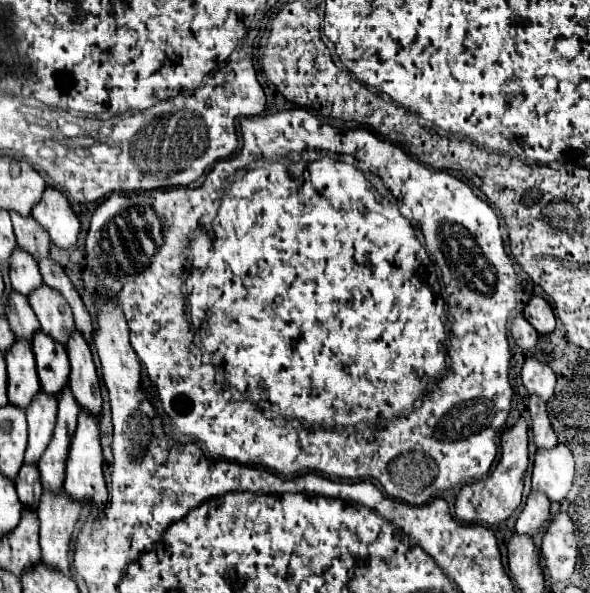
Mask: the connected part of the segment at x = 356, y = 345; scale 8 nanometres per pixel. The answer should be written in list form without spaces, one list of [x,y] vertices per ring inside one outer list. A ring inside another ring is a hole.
[[[302,107],[288,109],[288,111],[280,111],[280,113],[242,117],[242,119],[240,119],[240,131],[242,132],[242,139],[244,142],[242,145],[242,161],[250,161],[250,163],[254,163],[256,159],[290,159],[290,155],[294,155],[294,153],[302,153],[302,151],[306,151],[306,149],[318,149],[318,151],[344,153],[344,155],[348,155],[348,157],[352,159],[352,165],[354,165],[354,167],[352,167],[352,165],[346,165],[346,163],[342,163],[342,161],[336,161],[336,159],[324,157],[324,159],[314,161],[314,163],[306,163],[306,161],[298,161],[298,163],[266,163],[266,165],[260,167],[260,169],[252,169],[252,171],[248,171],[240,181],[234,181],[234,183],[232,183],[232,189],[226,191],[226,197],[222,199],[222,205],[220,205],[220,211],[218,211],[218,217],[214,219],[214,223],[210,225],[210,229],[200,229],[200,219],[202,219],[202,215],[208,211],[208,205],[212,205],[212,201],[216,201],[216,199],[220,197],[220,191],[222,191],[222,183],[220,183],[220,179],[218,179],[218,173],[214,173],[214,171],[208,173],[204,185],[198,187],[198,189],[180,187],[180,189],[174,189],[174,191],[152,191],[152,193],[132,193],[132,195],[112,193],[112,195],[110,195],[104,203],[100,203],[98,209],[94,211],[92,221],[90,221],[90,229],[88,229],[88,235],[86,235],[88,265],[92,267],[92,271],[94,271],[96,277],[98,277],[98,289],[102,289],[102,291],[106,291],[106,293],[112,293],[112,297],[118,299],[118,305],[122,307],[124,317],[126,317],[126,323],[128,323],[128,329],[130,329],[130,343],[132,343],[132,347],[134,347],[138,359],[144,363],[144,367],[146,367],[146,371],[148,371],[148,375],[150,375],[150,381],[156,385],[156,389],[158,389],[158,397],[160,397],[160,401],[162,401],[162,407],[164,407],[166,415],[170,415],[170,419],[172,419],[174,431],[180,433],[180,435],[186,435],[186,437],[190,437],[190,439],[200,439],[200,441],[204,443],[204,451],[206,451],[206,455],[210,455],[212,459],[230,459],[230,461],[248,463],[248,465],[262,465],[262,467],[266,467],[266,469],[270,469],[270,471],[274,471],[274,473],[278,473],[278,475],[282,475],[282,477],[296,477],[298,473],[308,473],[308,471],[318,471],[318,473],[326,473],[326,475],[332,475],[332,477],[342,477],[342,479],[370,479],[370,477],[372,477],[372,479],[380,481],[380,485],[384,487],[384,491],[386,491],[390,497],[400,499],[400,501],[406,501],[406,503],[410,503],[410,505],[424,505],[424,503],[428,503],[438,491],[454,489],[454,487],[458,487],[458,485],[462,485],[462,483],[470,483],[470,481],[474,481],[474,479],[484,477],[484,475],[490,471],[490,467],[492,467],[492,463],[494,463],[494,459],[496,459],[496,451],[498,451],[498,449],[496,449],[496,437],[498,437],[500,429],[502,429],[504,423],[506,423],[506,417],[508,417],[508,411],[510,411],[510,401],[512,401],[512,387],[510,387],[510,381],[508,381],[510,349],[508,349],[508,339],[506,339],[506,323],[508,323],[508,319],[510,319],[510,315],[512,315],[512,311],[514,311],[514,307],[516,307],[516,303],[518,303],[518,299],[516,299],[516,273],[514,273],[512,261],[508,259],[508,255],[506,255],[506,251],[504,251],[504,241],[502,241],[500,223],[498,223],[496,213],[490,209],[490,205],[488,205],[486,201],[482,201],[482,199],[474,193],[469,185],[462,183],[460,179],[456,179],[454,175],[450,175],[447,171],[433,170],[418,161],[414,161],[414,159],[412,159],[408,153],[404,153],[400,147],[396,147],[394,143],[388,143],[388,141],[378,139],[372,131],[368,131],[368,129],[364,129],[364,127],[358,127],[358,129],[346,129],[346,131],[340,131],[340,129],[336,129],[336,127],[330,127],[330,125],[324,123],[318,115],[314,115],[312,111],[302,109]],[[362,171],[364,171],[364,173],[374,173],[374,175],[378,175],[378,177],[384,181],[384,185],[390,189],[390,193],[392,193],[401,203],[399,204],[400,211],[398,211],[396,205],[392,205],[392,203],[384,203],[384,201],[382,201],[382,195],[380,195],[380,193],[376,191],[376,187],[364,177]],[[134,195],[144,197],[144,205],[138,205],[138,201],[134,201]],[[126,205],[138,205],[138,213],[130,213],[130,209],[126,209]],[[412,225],[421,230],[424,239],[426,239],[426,249],[428,249],[428,253],[434,257],[436,265],[438,265],[440,271],[442,271],[444,289],[446,289],[446,293],[450,293],[450,297],[448,297],[446,301],[444,301],[442,287],[440,287],[440,273],[438,273],[434,261],[430,259],[430,255],[426,253],[424,245],[418,241],[416,231],[414,231]],[[196,229],[200,229],[200,233],[198,233],[196,241],[194,241],[192,247],[190,247],[190,255],[192,255],[192,271],[190,271],[190,277],[188,277],[188,281],[186,281],[188,303],[190,303],[190,321],[192,321],[192,325],[194,325],[196,329],[202,331],[202,345],[204,345],[204,351],[212,355],[212,361],[216,361],[218,365],[222,365],[226,383],[232,385],[232,387],[236,387],[244,397],[252,397],[252,399],[256,401],[258,407],[256,407],[252,401],[238,401],[238,399],[234,399],[232,393],[230,393],[230,389],[226,389],[222,383],[216,381],[216,369],[214,369],[214,365],[204,363],[204,361],[202,361],[202,351],[192,343],[194,333],[192,333],[192,325],[188,323],[188,317],[186,317],[186,299],[184,299],[184,293],[182,293],[182,273],[184,273],[184,269],[186,269],[186,265],[188,265],[188,261],[186,261],[186,245],[188,245],[188,237],[190,237],[190,233],[196,231]],[[446,323],[448,323],[448,329],[450,329],[450,345],[448,345],[448,355],[450,355],[450,361],[452,361],[452,363],[450,363],[450,371],[446,369],[446,373],[442,375],[440,383],[436,383],[432,389],[428,389],[428,385],[432,385],[432,383],[436,381],[436,377],[444,371],[444,361],[446,361],[446,337],[448,337],[448,335],[446,335]],[[420,397],[422,397],[420,407],[416,407],[414,411],[410,411],[410,409],[414,407],[416,399],[420,399]],[[262,409],[272,409],[272,411],[278,411],[278,413],[282,411],[284,417],[282,417],[282,419],[268,419],[268,417],[262,413]],[[290,419],[298,419],[298,421],[302,421],[302,423],[306,423],[306,425],[322,425],[322,427],[318,427],[318,429],[308,429],[308,427],[304,427],[302,423],[294,423],[294,421],[290,421]]]

